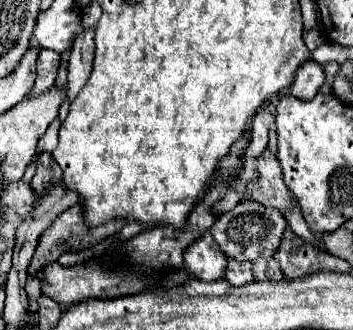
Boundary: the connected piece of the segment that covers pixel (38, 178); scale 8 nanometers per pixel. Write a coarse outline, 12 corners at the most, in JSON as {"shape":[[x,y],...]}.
{"shape":[[48,152],[40,154],[32,178],[36,198],[58,184],[62,170]]}

